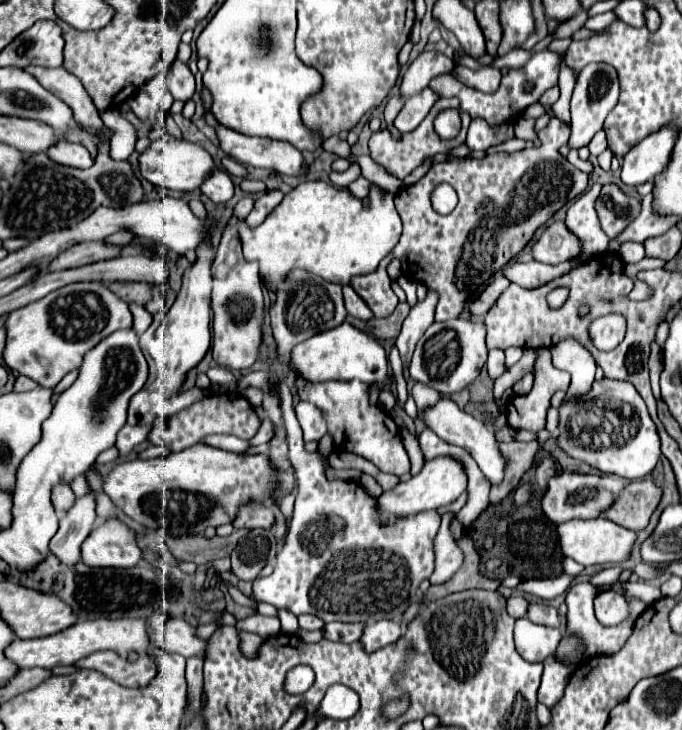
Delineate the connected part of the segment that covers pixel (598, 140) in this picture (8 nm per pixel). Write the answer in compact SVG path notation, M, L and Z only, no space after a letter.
M599 130L599 132L593 136L593 140L589 142L589 152L591 152L591 156L599 156L605 148L607 148L607 138L605 138L605 132Z

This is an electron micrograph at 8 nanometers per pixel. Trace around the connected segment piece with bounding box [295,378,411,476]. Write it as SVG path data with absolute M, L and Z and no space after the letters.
M303 378L295 380L295 394L299 400L315 404L327 422L327 434L333 438L335 450L341 452L353 452L357 456L367 458L373 462L381 472L387 474L409 474L409 456L401 444L399 428L395 426L393 418L377 404L369 402L369 384L365 382L309 382Z

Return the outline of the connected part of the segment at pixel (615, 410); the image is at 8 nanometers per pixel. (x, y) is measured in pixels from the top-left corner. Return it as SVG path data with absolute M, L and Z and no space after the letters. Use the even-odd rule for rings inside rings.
M609 378L593 382L587 398L563 398L559 408L557 446L567 456L587 462L603 474L617 474L627 480L645 478L661 456L659 436L643 398L631 382L615 382ZM633 428L637 428L635 436Z

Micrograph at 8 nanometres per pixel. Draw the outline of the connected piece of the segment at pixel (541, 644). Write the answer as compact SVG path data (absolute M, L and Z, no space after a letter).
M527 618L515 621L515 648L527 662L543 662L555 652L555 648L566 636L566 618L558 629L540 626L529 622Z

